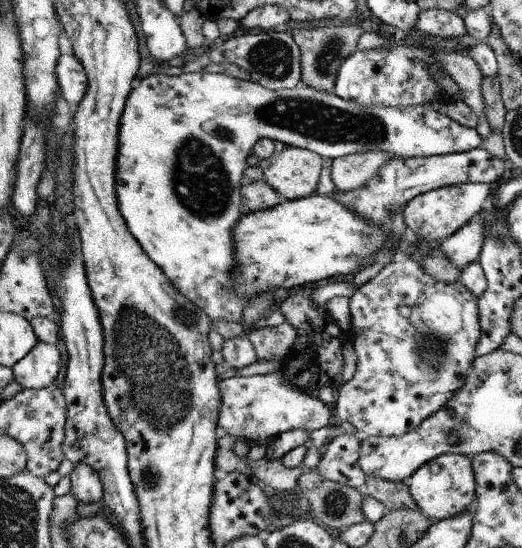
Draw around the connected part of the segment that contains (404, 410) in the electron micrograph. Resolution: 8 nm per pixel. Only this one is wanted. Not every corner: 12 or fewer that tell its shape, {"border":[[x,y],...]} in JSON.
{"border":[[411,258],[350,297],[334,408],[401,436],[451,401],[481,312]]}

